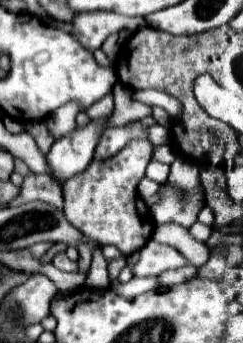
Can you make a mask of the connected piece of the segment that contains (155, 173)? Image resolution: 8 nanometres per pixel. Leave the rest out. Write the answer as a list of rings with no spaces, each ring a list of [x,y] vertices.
[[[152,161],[150,165],[148,165],[148,169],[146,169],[146,177],[150,177],[150,179],[154,179],[156,183],[164,183],[166,181],[166,173],[170,171],[170,167],[168,165],[164,165],[164,163],[156,163],[156,161]]]

